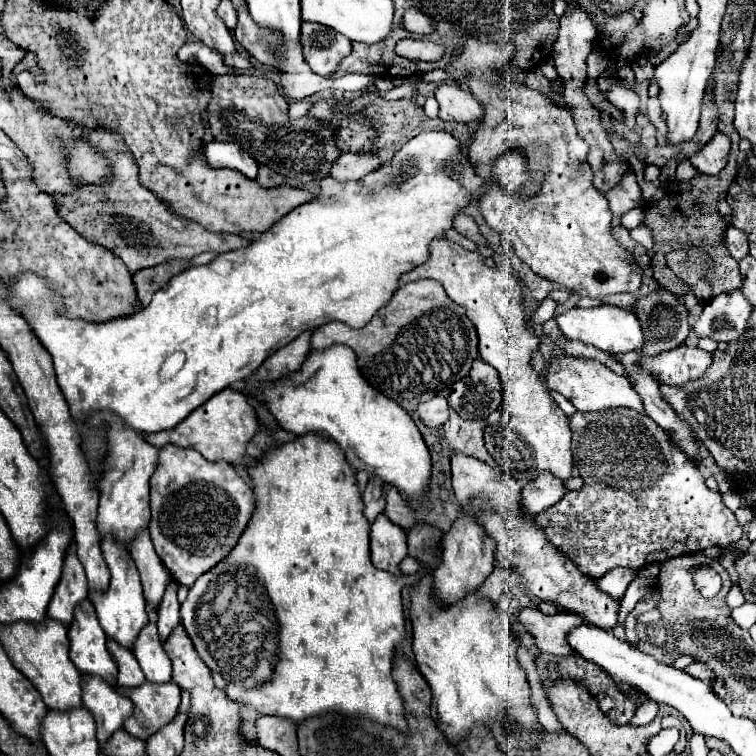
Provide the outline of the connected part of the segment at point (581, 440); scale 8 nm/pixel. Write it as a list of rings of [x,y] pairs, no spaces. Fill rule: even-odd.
[[[609,408],[605,412],[575,412],[571,416],[571,424],[573,424],[573,464],[579,470],[579,476],[583,478],[583,486],[577,492],[567,492],[565,498],[561,502],[557,502],[555,506],[547,508],[545,512],[541,512],[541,516],[537,514],[537,524],[543,526],[547,538],[551,544],[555,544],[581,572],[585,572],[587,576],[593,578],[601,578],[603,574],[607,574],[611,568],[615,566],[623,566],[623,568],[633,568],[639,570],[647,564],[661,564],[669,558],[677,558],[683,554],[693,554],[693,552],[701,552],[707,546],[727,546],[727,542],[735,542],[741,538],[743,528],[739,526],[735,514],[723,504],[721,494],[713,492],[705,486],[705,478],[701,476],[695,460],[689,460],[689,456],[685,456],[685,452],[681,452],[671,440],[669,440],[669,432],[661,430],[659,424],[655,424],[649,416],[633,412],[631,408]]]

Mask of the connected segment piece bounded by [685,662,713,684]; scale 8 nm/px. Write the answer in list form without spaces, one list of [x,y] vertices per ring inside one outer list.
[[[693,662],[695,666],[691,666],[691,668],[685,668],[685,672],[687,674],[691,674],[693,678],[699,678],[699,680],[703,680],[703,682],[707,682],[707,684],[711,684],[713,682],[713,670],[711,668],[707,668],[707,666],[703,666],[703,664],[699,664],[699,662]]]

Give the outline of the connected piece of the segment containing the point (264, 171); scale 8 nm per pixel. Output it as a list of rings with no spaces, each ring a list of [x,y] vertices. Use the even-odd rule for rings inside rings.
[[[265,164],[259,166],[259,174],[255,180],[261,184],[261,188],[277,188],[277,186],[285,184],[285,178],[281,174],[273,172],[271,168],[267,168]]]

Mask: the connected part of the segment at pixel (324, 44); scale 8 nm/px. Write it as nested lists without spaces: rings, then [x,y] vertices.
[[[303,22],[301,26],[305,62],[319,76],[331,76],[337,64],[351,52],[351,40],[321,24]]]

